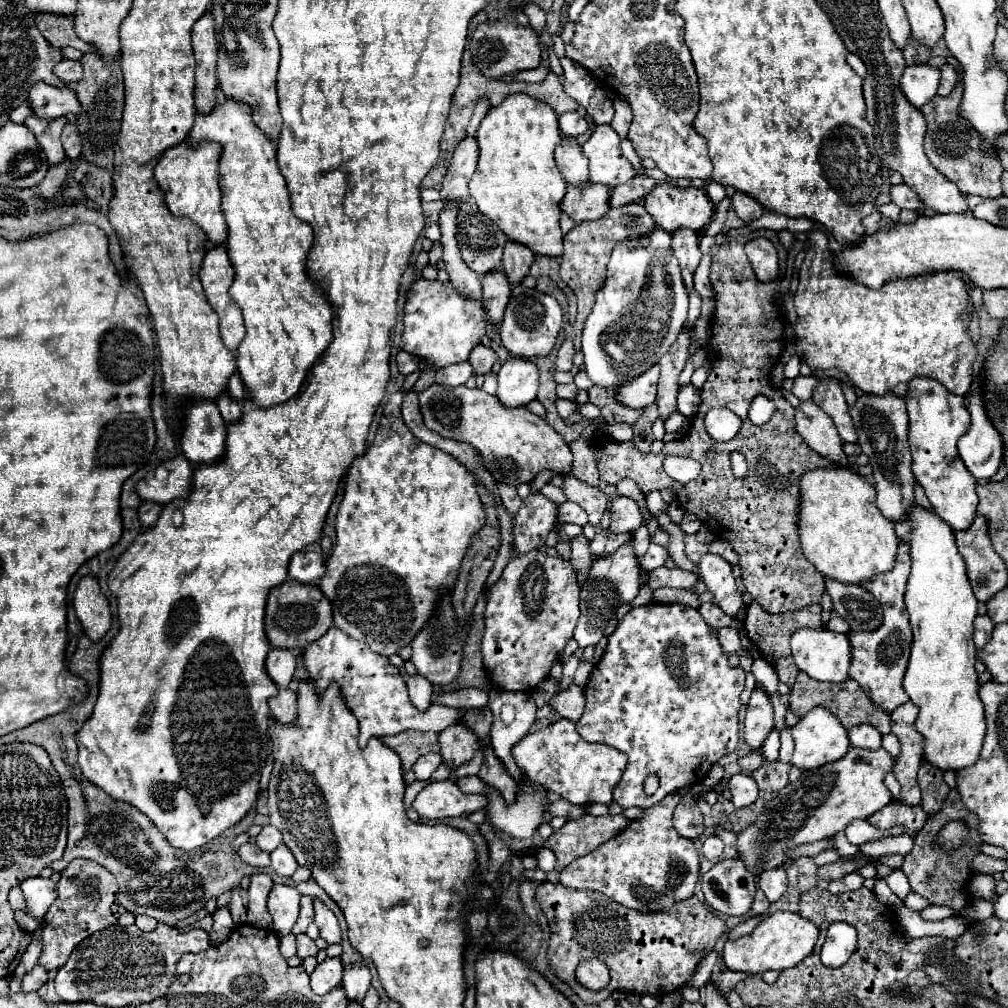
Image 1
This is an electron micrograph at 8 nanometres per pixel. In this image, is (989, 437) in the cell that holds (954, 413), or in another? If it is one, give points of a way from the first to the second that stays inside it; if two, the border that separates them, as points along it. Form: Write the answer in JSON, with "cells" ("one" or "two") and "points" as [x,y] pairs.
{"cells":"two","points":[[965,396],[964,405],[970,412],[971,421],[968,430],[960,437],[957,448],[966,469],[977,480]]}

